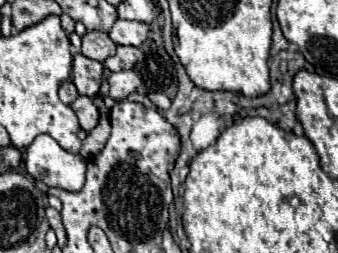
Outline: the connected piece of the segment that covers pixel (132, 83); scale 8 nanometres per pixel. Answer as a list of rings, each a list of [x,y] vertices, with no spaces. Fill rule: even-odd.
[[[119,71],[119,73],[111,73],[109,75],[109,85],[111,85],[111,91],[109,95],[113,99],[125,99],[127,95],[135,93],[137,87],[139,87],[141,79],[135,71]]]

